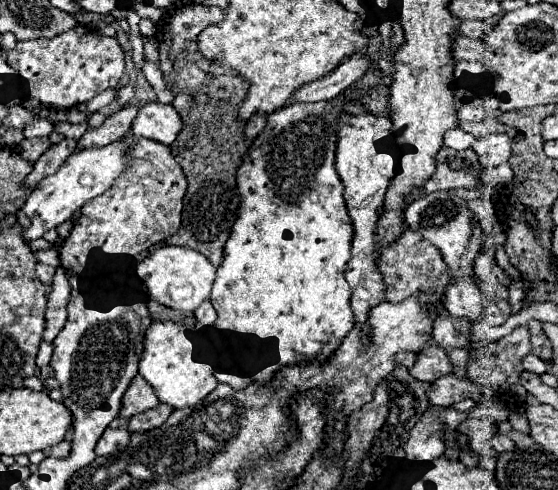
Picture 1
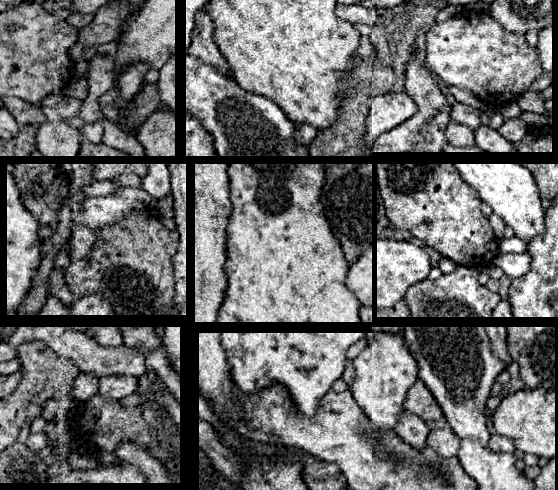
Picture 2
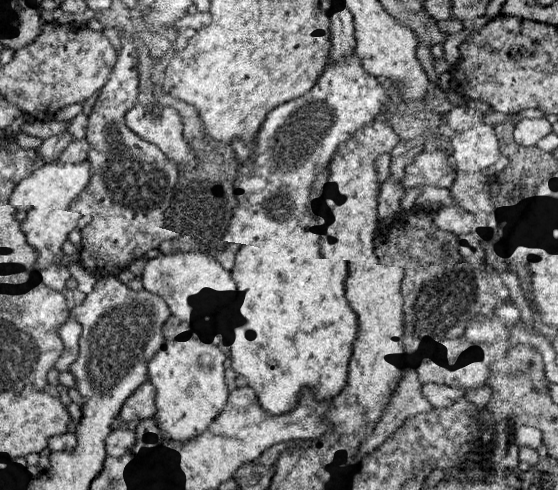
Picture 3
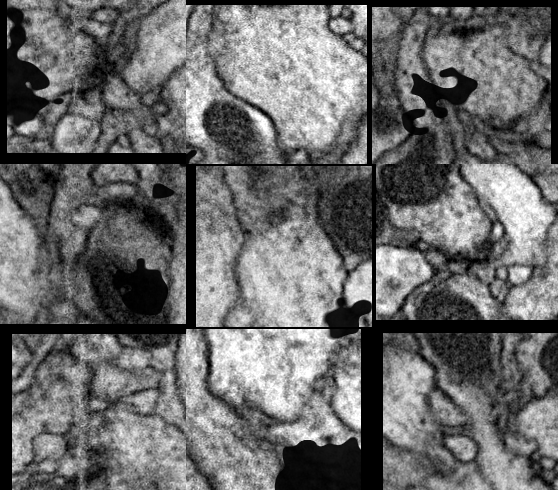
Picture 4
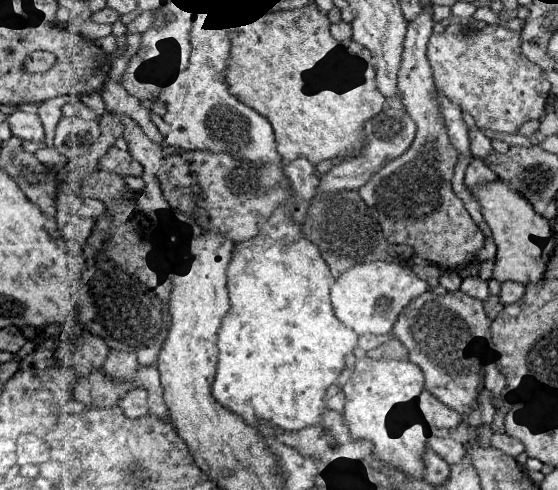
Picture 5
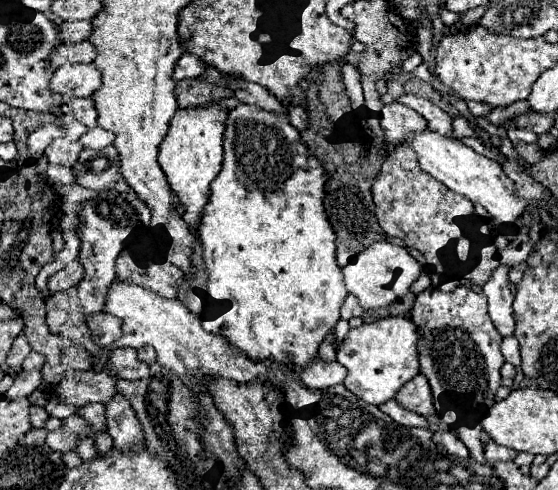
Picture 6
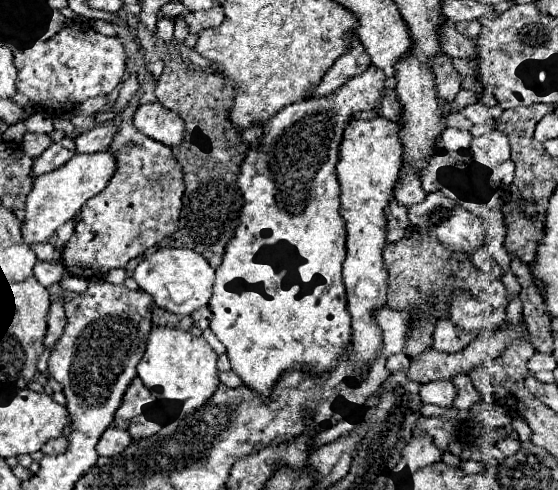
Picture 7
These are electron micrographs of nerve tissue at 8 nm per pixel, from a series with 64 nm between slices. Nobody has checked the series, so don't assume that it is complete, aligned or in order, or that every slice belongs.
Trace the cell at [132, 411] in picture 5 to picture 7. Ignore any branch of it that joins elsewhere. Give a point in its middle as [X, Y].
[439, 393]

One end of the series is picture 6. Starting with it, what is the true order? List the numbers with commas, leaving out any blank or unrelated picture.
6, 1, 7, 2, 3, 4, 5

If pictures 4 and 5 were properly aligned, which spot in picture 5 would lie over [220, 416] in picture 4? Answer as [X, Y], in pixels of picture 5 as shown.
[228, 423]

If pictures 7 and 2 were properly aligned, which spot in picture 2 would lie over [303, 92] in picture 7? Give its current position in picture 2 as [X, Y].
[254, 85]

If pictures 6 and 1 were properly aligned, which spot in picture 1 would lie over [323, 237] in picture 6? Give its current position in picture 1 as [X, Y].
[234, 237]

